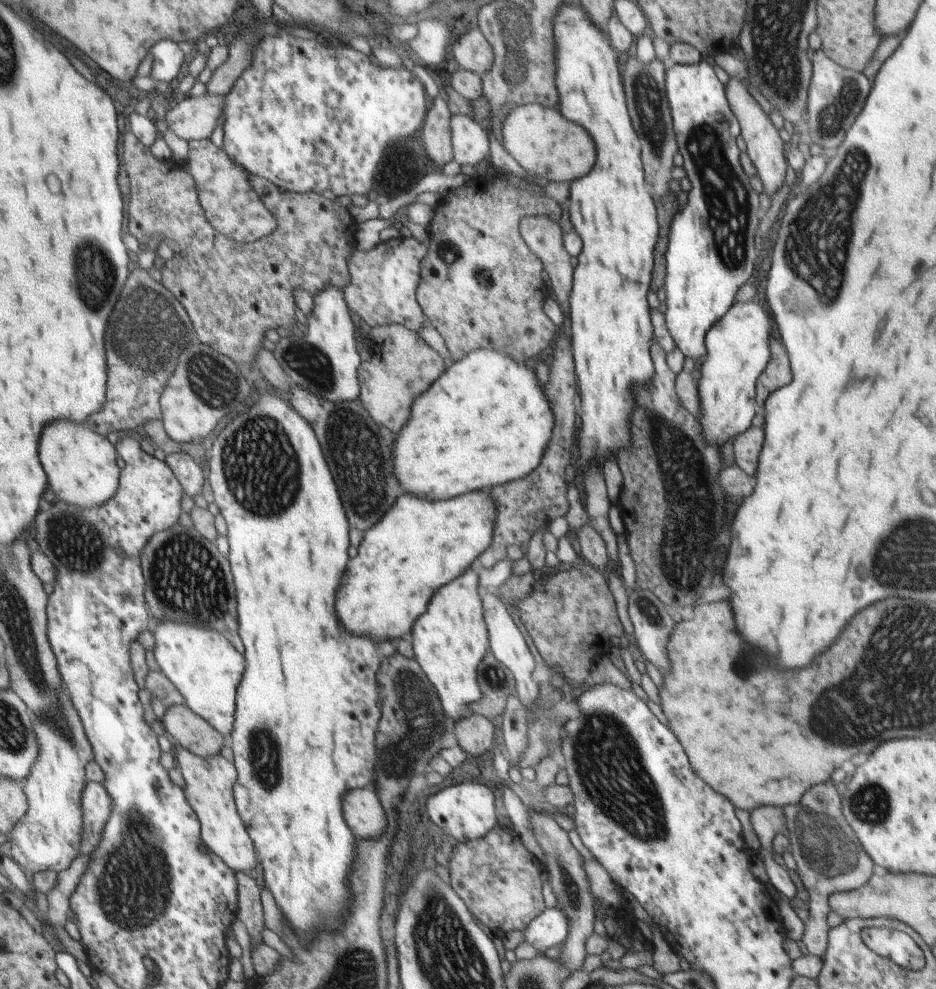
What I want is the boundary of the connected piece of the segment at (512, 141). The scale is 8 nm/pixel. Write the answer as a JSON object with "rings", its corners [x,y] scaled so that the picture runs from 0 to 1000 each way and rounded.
{"rings":[[[574,104],[550,107],[535,127],[535,148],[561,174],[582,180],[587,184],[603,184],[627,176],[636,164],[636,148],[631,138],[619,125],[604,121],[595,111],[580,109]]]}

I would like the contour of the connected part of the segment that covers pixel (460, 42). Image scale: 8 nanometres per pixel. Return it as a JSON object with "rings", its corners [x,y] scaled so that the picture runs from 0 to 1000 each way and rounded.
{"rings":[[[511,28],[497,32],[481,47],[480,61],[495,71],[513,77],[525,69],[527,52]]]}

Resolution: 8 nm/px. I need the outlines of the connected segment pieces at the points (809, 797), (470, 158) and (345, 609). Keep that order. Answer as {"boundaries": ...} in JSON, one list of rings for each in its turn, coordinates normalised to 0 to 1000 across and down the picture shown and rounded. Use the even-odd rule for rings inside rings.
{"boundaries":[[[[888,789],[881,793],[873,793],[864,797],[851,813],[835,816],[842,835],[844,862],[850,874],[849,880],[863,904],[863,926],[855,950],[861,957],[863,966],[875,969],[882,959],[885,936],[881,930],[886,922],[886,904],[916,900],[937,881],[901,827],[899,806],[894,803],[892,794]]],[[[487,114],[482,117],[482,142],[486,164],[491,168],[509,167],[522,157],[522,144],[515,126],[505,119]]],[[[499,497],[480,506],[452,506],[441,499],[426,501],[401,534],[394,534],[388,540],[384,564],[377,566],[375,578],[371,578],[371,590],[366,590],[366,599],[362,599],[362,623],[366,623],[371,635],[375,635],[377,641],[386,639],[403,645],[402,650],[407,647],[423,649],[437,643],[443,627],[454,619],[456,607],[469,593],[490,582],[524,552],[529,520],[529,506],[520,497]]]]}

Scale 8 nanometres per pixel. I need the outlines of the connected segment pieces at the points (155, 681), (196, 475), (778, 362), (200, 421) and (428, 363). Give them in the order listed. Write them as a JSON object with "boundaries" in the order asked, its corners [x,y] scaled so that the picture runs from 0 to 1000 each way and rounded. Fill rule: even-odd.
{"boundaries":[[[[160,677],[156,692],[158,695],[162,695],[163,718],[167,720],[168,726],[173,727],[176,720],[187,712],[199,712],[193,699],[176,680]]],[[[196,456],[183,458],[177,461],[176,466],[196,489],[199,501],[210,502],[217,497],[219,479],[215,471],[202,459]]],[[[830,340],[823,342],[823,366],[810,383],[809,396],[811,411],[816,411],[817,404],[834,390],[843,388],[845,384],[845,374],[843,374],[843,361],[840,353],[837,352],[835,345]]],[[[191,366],[187,372],[186,378],[183,378],[178,391],[173,398],[174,430],[177,439],[189,448],[203,445],[215,445],[221,443],[223,439],[230,441],[234,435],[234,427],[240,421],[238,415],[228,413],[219,408],[206,394],[204,384],[202,384],[202,372],[198,366]]],[[[426,328],[396,331],[393,337],[394,362],[384,371],[384,406],[401,429],[416,433],[422,440],[437,423],[441,402],[454,396],[473,376],[473,364],[440,333]]]]}

